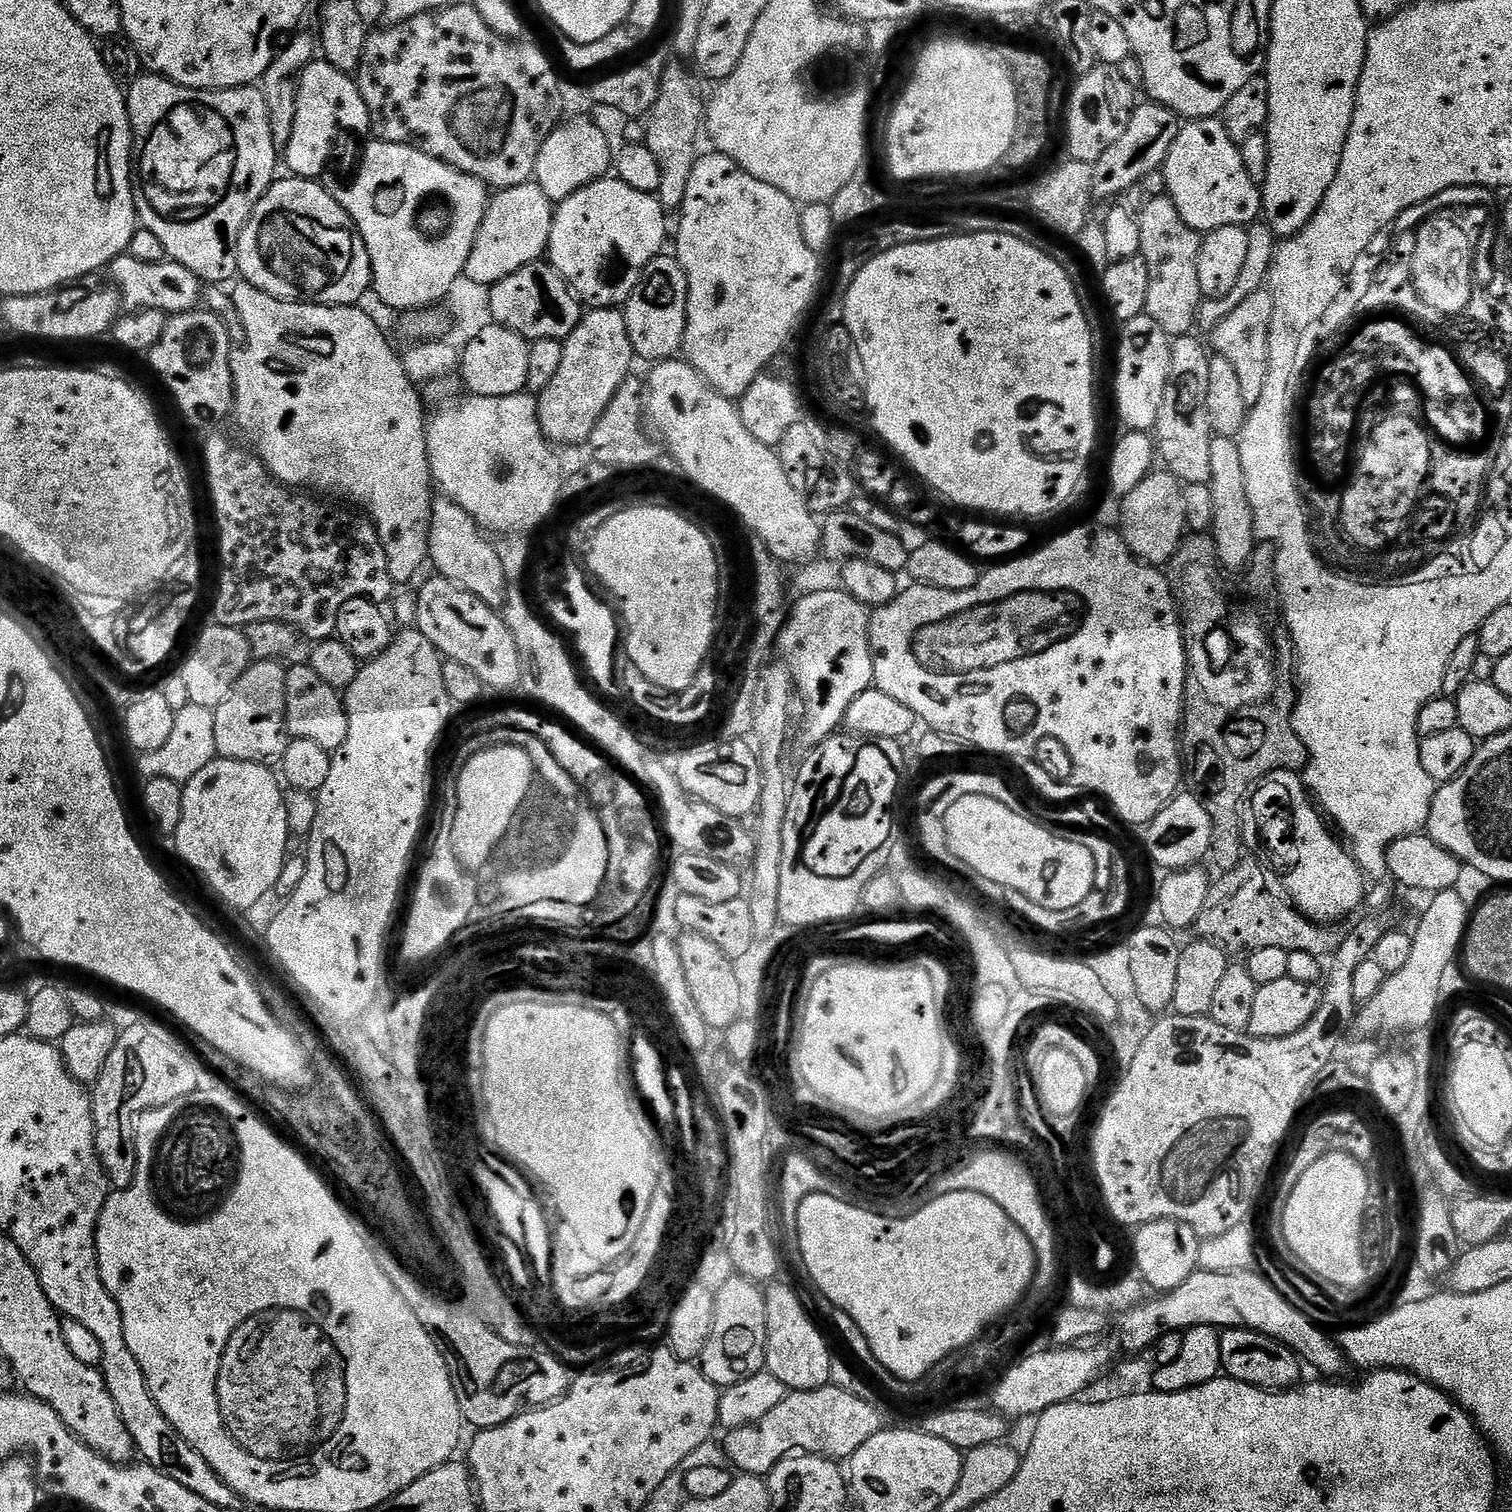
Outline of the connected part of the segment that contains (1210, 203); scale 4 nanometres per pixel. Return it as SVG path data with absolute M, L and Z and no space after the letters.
M1223 119L1188 120L1174 138L1162 169L1167 195L1182 214L1182 222L1207 234L1222 226L1251 226L1262 216L1262 188L1248 172L1246 162L1226 130Z

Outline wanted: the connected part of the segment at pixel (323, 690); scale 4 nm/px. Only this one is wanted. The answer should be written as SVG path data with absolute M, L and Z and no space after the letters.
M311 663L291 665L287 678L287 721L289 737L310 738L310 742L318 742L322 750L334 753L342 742L346 742L346 734L350 730L348 710L344 706L344 696L330 686L312 669Z

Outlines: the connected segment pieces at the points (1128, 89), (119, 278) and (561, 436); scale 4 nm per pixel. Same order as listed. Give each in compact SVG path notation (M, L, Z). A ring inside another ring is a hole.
M1097 63L1095 68L1083 73L1077 80L1080 81L1077 82L1076 89L1068 100L1067 155L1073 160L1095 165L1096 160L1102 158L1102 154L1106 154L1106 150L1110 150L1110 146L1114 146L1114 142L1122 138L1122 134L1126 134L1126 126L1130 126L1132 112L1138 103L1138 97L1136 97L1138 92L1130 86L1130 82L1126 82L1126 78L1122 78L1119 67L1114 64Z
M131 254L117 256L110 265L111 283L120 298L123 307L128 310L153 308L169 314L193 311L201 303L206 291L205 285L194 270L176 263L175 260L163 259L156 262L139 260Z
M619 307L592 308L585 311L584 316L578 322L578 326L571 332L568 339L563 341L562 367L558 374L546 386L546 390L539 393L536 405L540 415L540 425L549 441L560 444L580 444L591 441L592 431L602 418L604 411L610 406L616 391L622 386L622 382L629 379L634 361L630 334L626 330L626 318Z

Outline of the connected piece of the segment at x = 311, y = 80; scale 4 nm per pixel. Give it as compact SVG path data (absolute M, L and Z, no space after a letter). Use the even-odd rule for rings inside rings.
M324 58L313 59L300 76L300 82L296 85L298 90L298 110L294 118L292 136L288 139L286 151L288 151L288 168L293 177L302 180L316 180L328 168L332 160L332 151L336 148L336 139L343 132L368 132L374 128L374 114L368 109L368 101L359 83L344 69Z

